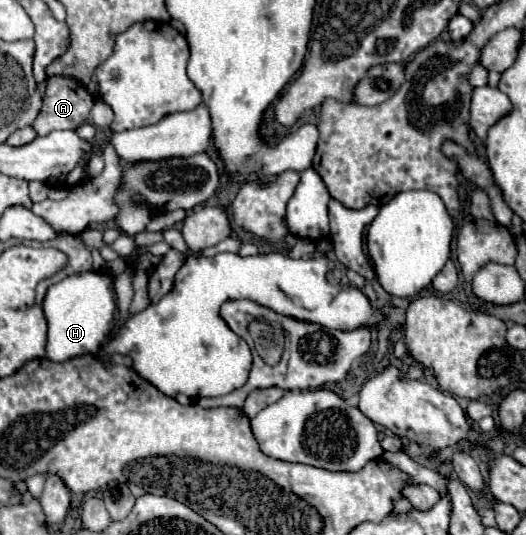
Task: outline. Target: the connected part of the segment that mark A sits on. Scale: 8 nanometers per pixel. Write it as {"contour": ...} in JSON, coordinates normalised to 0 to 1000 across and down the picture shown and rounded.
{"contour":[[[93,144],[78,211],[63,241],[70,252],[89,252],[105,241],[146,241],[165,226],[181,185],[173,174],[131,144]]]}

